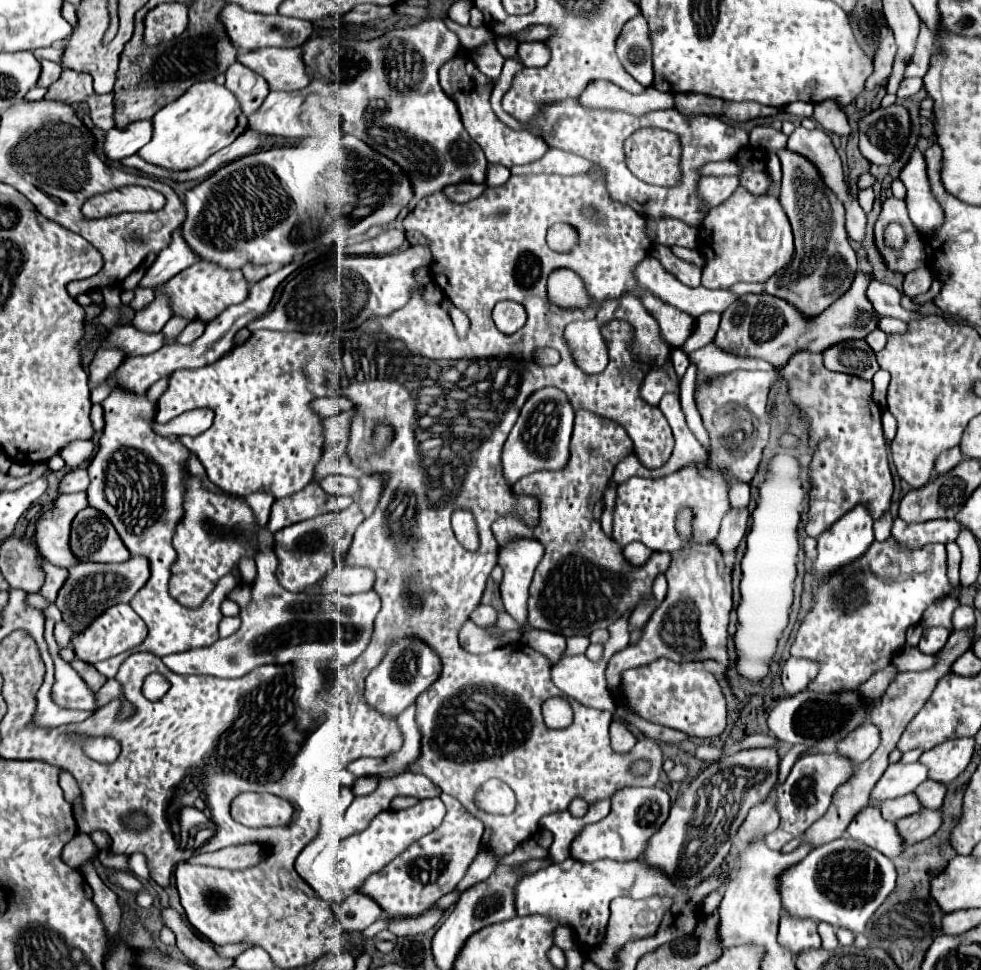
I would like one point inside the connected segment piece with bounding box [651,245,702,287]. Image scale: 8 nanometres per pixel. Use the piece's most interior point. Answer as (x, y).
(689, 274)

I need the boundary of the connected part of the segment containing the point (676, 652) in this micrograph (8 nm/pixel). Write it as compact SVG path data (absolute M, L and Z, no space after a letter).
M681 509L677 513L677 533L681 533L683 547L671 553L671 565L667 569L669 591L659 609L653 611L647 625L641 631L641 637L635 643L629 643L625 649L617 651L605 669L607 687L617 691L619 675L625 669L651 663L659 657L681 661L705 661L715 659L729 665L727 657L727 625L729 613L733 609L731 599L731 575L725 571L725 559L717 549L715 541L695 543L693 541L693 511Z

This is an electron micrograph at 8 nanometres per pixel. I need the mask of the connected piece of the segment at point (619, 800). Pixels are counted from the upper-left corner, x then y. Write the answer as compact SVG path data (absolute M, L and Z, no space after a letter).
M629 787L619 789L611 797L611 813L593 823L587 825L581 835L571 845L571 857L577 861L597 861L597 859L617 859L617 861L629 861L637 859L645 853L647 843L651 835L655 835L661 825L669 817L669 795L659 787Z

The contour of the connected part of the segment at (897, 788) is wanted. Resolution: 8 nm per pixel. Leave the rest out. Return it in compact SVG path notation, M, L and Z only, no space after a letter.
M891 763L883 777L877 781L877 785L871 791L871 799L875 801L885 801L885 799L895 799L907 793L913 793L923 781L927 779L925 765L921 763Z

